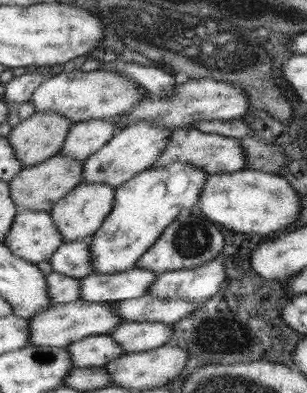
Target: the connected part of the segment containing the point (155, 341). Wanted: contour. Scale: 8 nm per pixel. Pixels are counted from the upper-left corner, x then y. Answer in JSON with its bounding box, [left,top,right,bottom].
[107,322,173,353]

